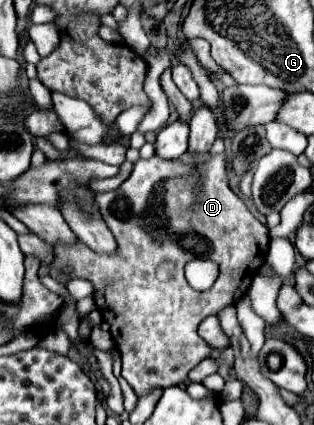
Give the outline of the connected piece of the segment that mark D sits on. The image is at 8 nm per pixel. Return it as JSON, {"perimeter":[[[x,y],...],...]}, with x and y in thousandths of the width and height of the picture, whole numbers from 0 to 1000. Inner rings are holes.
{"perimeter":[[[589,358],[557,376],[519,376],[506,367],[436,376],[404,428],[373,447],[309,456],[309,485],[379,574],[373,602],[309,602],[258,569],[245,569],[245,584],[175,584],[182,612],[162,649],[201,668],[226,654],[271,654],[303,668],[303,715],[354,767],[354,791],[392,847],[385,885],[424,908],[436,932],[494,908],[564,908],[596,894],[608,866],[672,838],[678,819],[634,791],[627,772],[659,744],[742,715],[717,713],[717,687],[739,687],[726,689],[732,696],[755,687],[758,666],[787,659],[787,645],[799,649],[838,626],[857,579],[857,536],[844,522],[818,518],[787,480],[736,447],[717,362],[672,358]],[[621,607],[697,616],[697,654],[672,682],[627,687],[596,668],[589,621]],[[207,621],[232,631],[220,649],[194,649],[182,640]]]}

